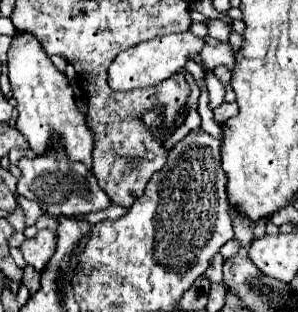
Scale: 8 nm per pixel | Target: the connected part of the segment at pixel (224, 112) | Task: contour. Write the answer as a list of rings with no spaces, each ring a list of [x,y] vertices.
[[[223,102],[219,108],[215,108],[213,110],[215,112],[215,122],[219,122],[219,124],[223,124],[225,120],[229,120],[229,118],[233,118],[233,116],[237,116],[239,114],[239,106],[237,106],[237,102]]]

